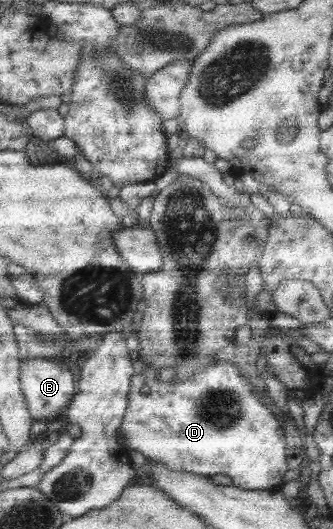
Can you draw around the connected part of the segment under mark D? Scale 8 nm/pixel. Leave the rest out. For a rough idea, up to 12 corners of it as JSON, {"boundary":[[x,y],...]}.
{"boundary":[[236,365],[134,376],[149,462],[280,490],[282,425]]}

